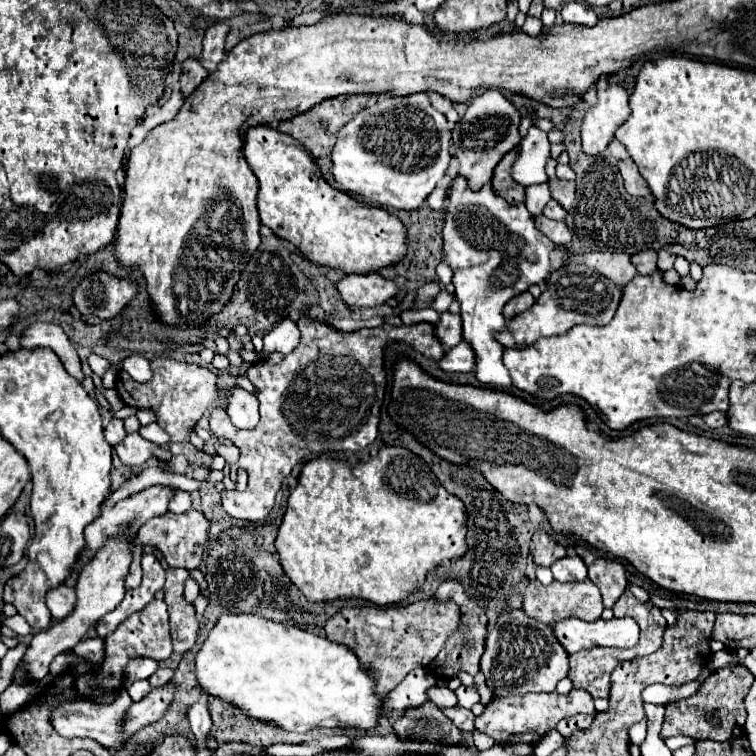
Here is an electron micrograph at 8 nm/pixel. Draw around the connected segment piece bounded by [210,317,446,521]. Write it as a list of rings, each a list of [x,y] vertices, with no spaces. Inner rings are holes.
[[[302,317],[298,319],[298,327],[302,339],[290,355],[274,353],[262,363],[250,365],[246,371],[258,389],[258,427],[252,431],[236,429],[224,409],[214,409],[210,415],[210,429],[240,449],[238,465],[248,473],[246,491],[222,493],[222,507],[230,517],[244,521],[266,519],[282,481],[290,475],[292,467],[314,453],[316,447],[322,447],[322,451],[358,453],[376,439],[386,387],[382,351],[388,341],[406,341],[436,361],[446,353],[432,323],[416,323],[410,327],[384,323],[374,329],[346,333],[322,321]]]

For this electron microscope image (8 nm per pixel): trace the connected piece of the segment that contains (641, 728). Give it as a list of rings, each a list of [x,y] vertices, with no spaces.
[[[640,721],[640,723],[636,723],[636,725],[630,727],[630,739],[636,745],[640,745],[646,739],[646,721]]]

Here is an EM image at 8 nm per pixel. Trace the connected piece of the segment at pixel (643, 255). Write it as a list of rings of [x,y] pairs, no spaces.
[[[646,249],[640,251],[636,255],[632,255],[632,263],[638,269],[638,273],[642,275],[650,275],[656,269],[656,251],[654,249]]]

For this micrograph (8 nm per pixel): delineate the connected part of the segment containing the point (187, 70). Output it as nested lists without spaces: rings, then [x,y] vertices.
[[[186,59],[182,63],[182,75],[180,75],[182,93],[188,97],[206,77],[208,77],[208,71],[196,59]]]

